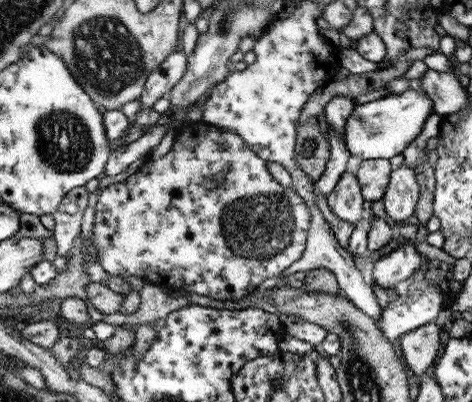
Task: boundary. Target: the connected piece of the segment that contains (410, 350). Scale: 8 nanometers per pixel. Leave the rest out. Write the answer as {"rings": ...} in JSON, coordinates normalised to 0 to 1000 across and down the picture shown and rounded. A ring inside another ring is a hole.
{"rings":[[[911,801],[850,836],[845,853],[862,913],[890,938],[922,903],[930,858],[930,813]]]}

